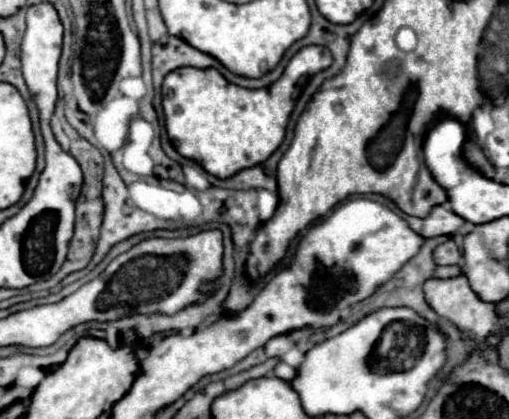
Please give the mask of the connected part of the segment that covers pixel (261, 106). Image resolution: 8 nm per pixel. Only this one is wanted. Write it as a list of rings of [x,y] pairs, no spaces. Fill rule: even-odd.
[[[307,45],[297,51],[283,79],[263,89],[245,89],[229,83],[217,69],[179,67],[163,81],[163,113],[169,137],[183,157],[195,159],[203,169],[219,179],[227,179],[243,167],[263,163],[281,145],[287,119],[295,107],[295,85],[301,75],[315,75],[331,65],[327,47]],[[293,69],[293,73],[289,73]],[[299,69],[299,75],[295,71]]]

